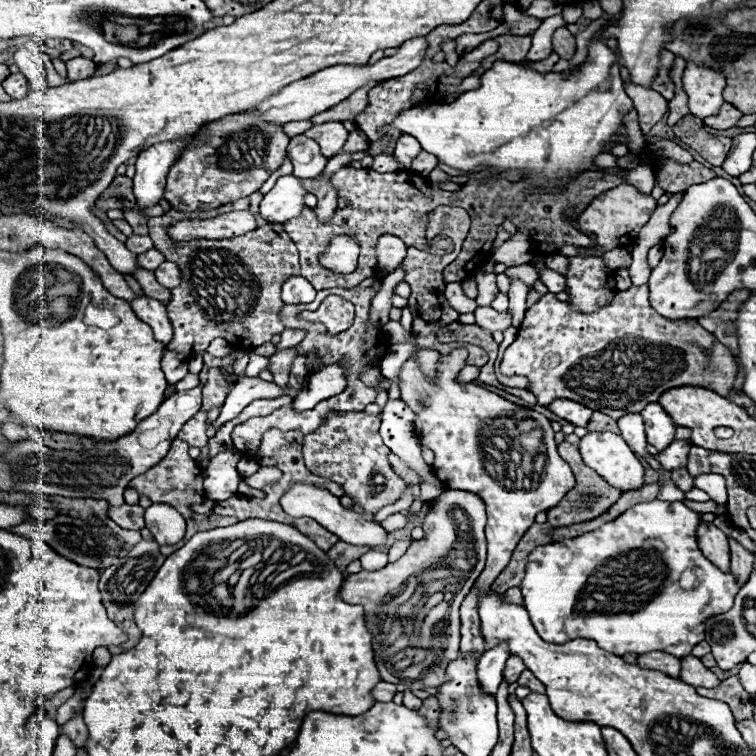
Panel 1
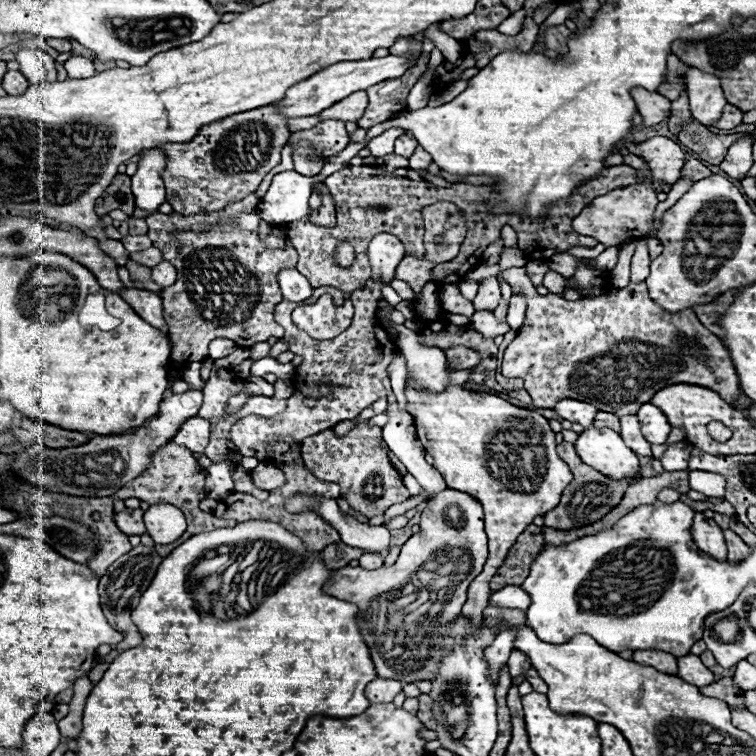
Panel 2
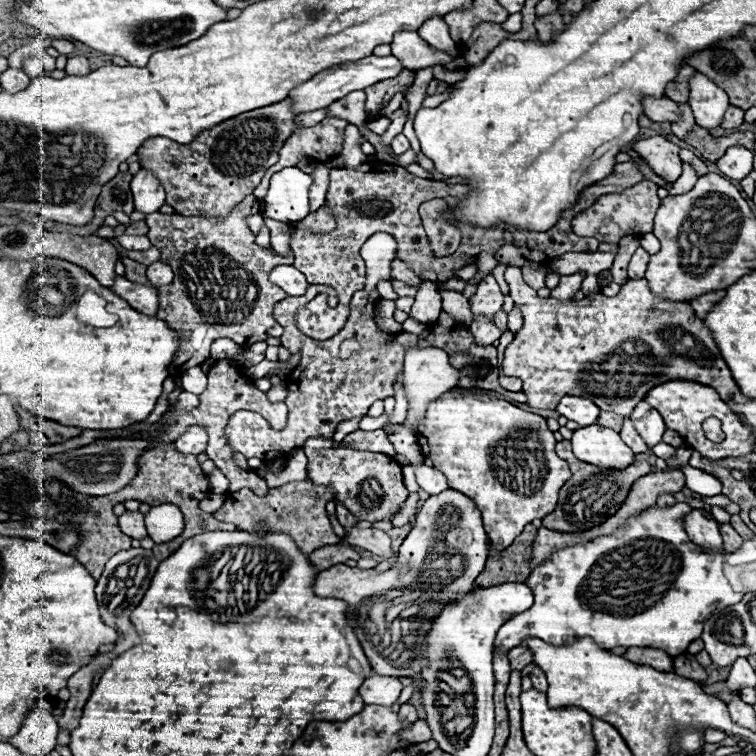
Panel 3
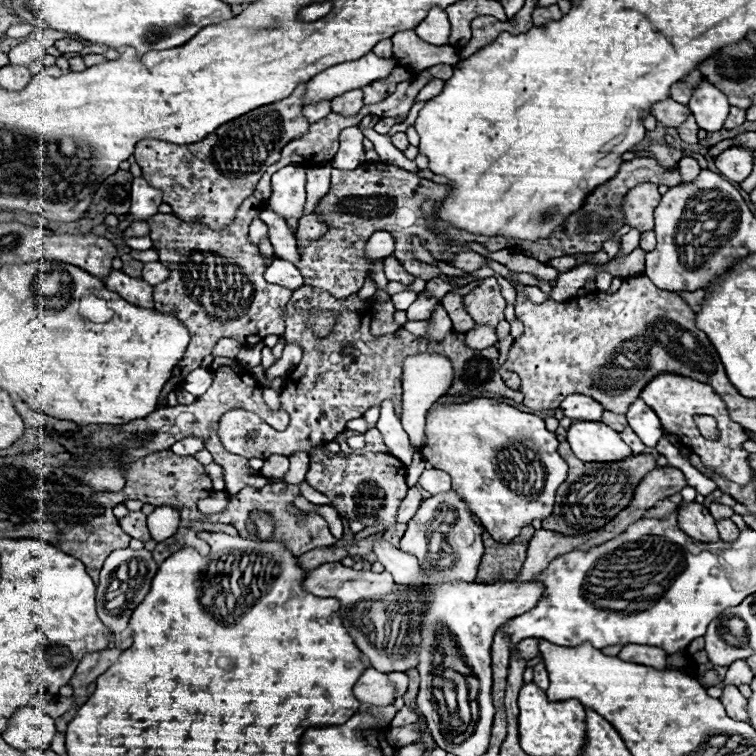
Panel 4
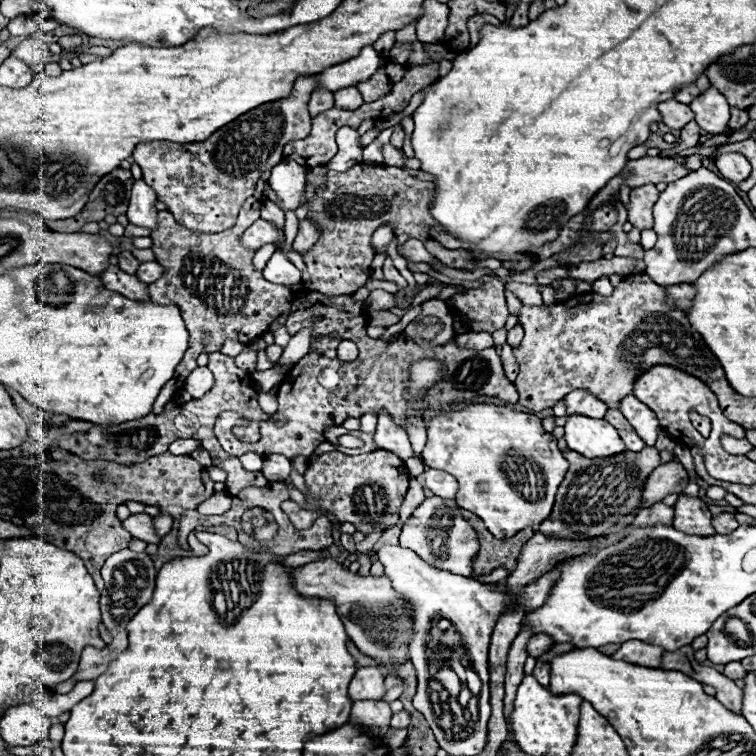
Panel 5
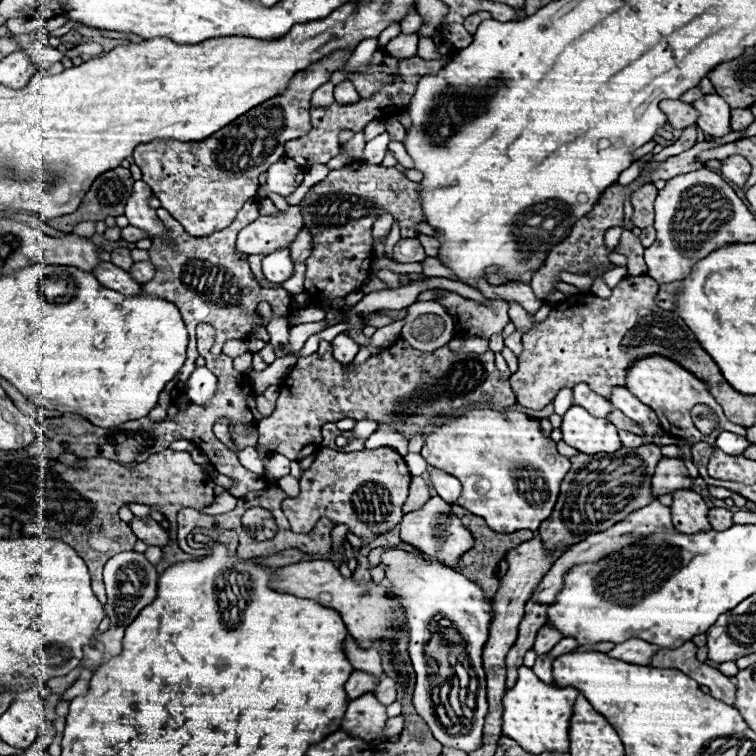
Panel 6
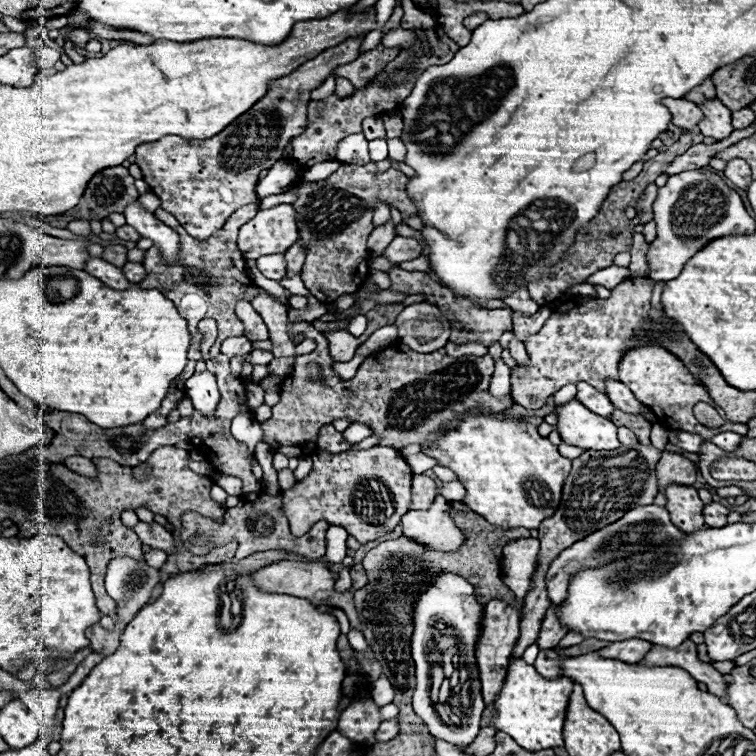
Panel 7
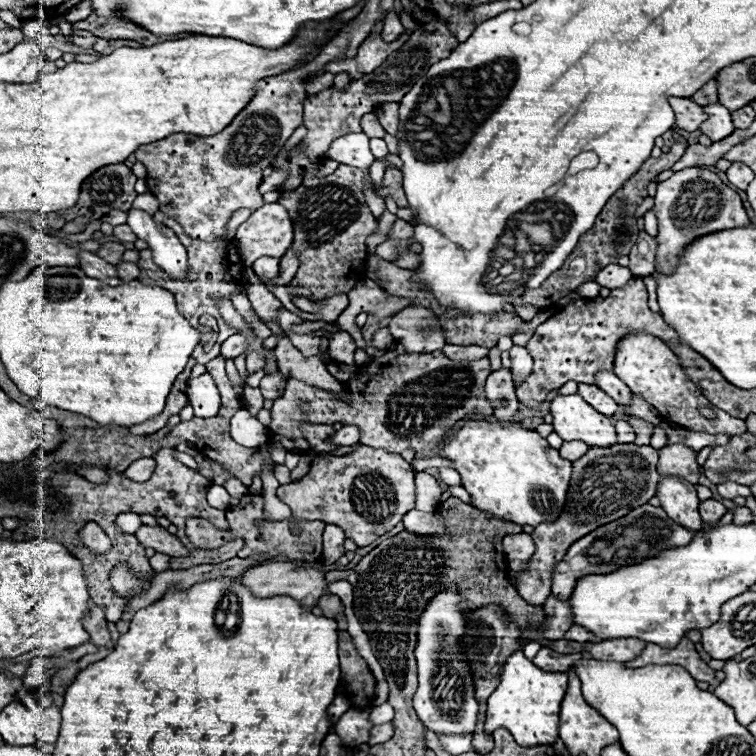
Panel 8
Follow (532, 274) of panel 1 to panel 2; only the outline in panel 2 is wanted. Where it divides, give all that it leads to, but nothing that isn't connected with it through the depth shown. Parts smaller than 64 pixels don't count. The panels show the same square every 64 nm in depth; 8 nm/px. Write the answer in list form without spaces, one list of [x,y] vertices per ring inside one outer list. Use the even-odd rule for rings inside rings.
[[[508,268],[502,272],[502,278],[512,286],[514,294],[522,294],[526,300],[526,320],[514,342],[504,352],[502,374],[506,378],[524,380],[524,388],[532,396],[532,406],[552,408],[562,398],[576,398],[594,404],[598,410],[626,416],[636,414],[638,408],[650,402],[654,392],[660,388],[680,382],[706,386],[718,392],[728,404],[736,404],[740,396],[738,376],[722,340],[696,318],[694,310],[682,310],[678,314],[662,312],[662,308],[650,300],[646,282],[630,282],[616,294],[590,296],[570,302],[552,292],[540,296],[528,280],[524,268]]]

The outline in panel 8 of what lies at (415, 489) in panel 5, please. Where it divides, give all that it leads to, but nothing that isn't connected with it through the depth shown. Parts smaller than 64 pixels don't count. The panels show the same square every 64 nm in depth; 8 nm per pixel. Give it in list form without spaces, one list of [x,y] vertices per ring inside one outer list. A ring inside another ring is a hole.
[[[426,472],[416,474],[416,508],[432,512],[442,496],[438,480]]]

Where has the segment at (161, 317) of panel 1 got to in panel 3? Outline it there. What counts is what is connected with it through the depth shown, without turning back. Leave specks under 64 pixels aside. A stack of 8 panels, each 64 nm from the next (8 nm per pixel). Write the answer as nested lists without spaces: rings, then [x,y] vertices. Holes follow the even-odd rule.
[[[116,276],[110,290],[116,292],[120,298],[124,298],[138,312],[146,312],[148,316],[156,316],[158,294],[156,294],[154,286],[142,286],[142,284],[130,282],[124,276]]]

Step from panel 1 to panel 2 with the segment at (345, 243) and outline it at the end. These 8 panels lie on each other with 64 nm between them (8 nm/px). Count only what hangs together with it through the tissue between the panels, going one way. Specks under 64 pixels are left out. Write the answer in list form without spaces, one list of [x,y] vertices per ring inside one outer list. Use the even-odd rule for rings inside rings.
[[[340,244],[336,248],[336,258],[338,258],[340,266],[350,266],[352,260],[354,260],[354,248],[348,246],[348,244]]]

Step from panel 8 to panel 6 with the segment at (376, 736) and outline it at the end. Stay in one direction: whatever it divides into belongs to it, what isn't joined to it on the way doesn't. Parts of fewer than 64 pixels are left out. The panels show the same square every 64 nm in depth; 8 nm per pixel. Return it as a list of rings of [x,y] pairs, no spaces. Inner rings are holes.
[[[396,716],[396,718],[388,718],[388,722],[386,722],[386,726],[384,726],[384,738],[386,740],[390,740],[390,738],[394,738],[394,736],[398,736],[400,732],[402,732],[402,724],[404,724],[404,718],[402,716]]]

